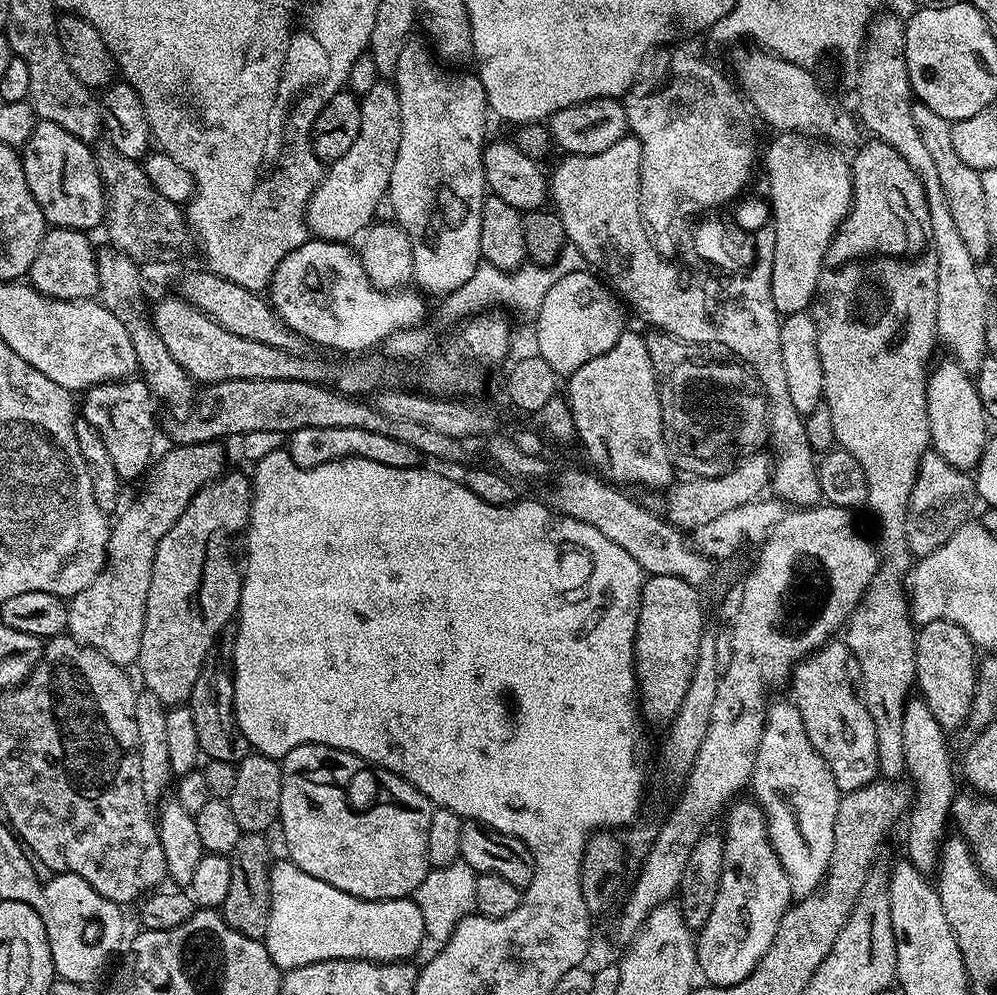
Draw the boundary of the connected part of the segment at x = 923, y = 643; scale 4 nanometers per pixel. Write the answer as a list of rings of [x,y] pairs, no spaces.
[[[939,620],[929,624],[919,625],[916,634],[916,683],[919,695],[930,706],[930,714],[938,718],[938,726],[952,734],[955,728],[969,723],[968,715],[976,693],[976,673],[978,671],[978,649],[972,639],[962,630],[962,626],[954,626],[954,622]]]

